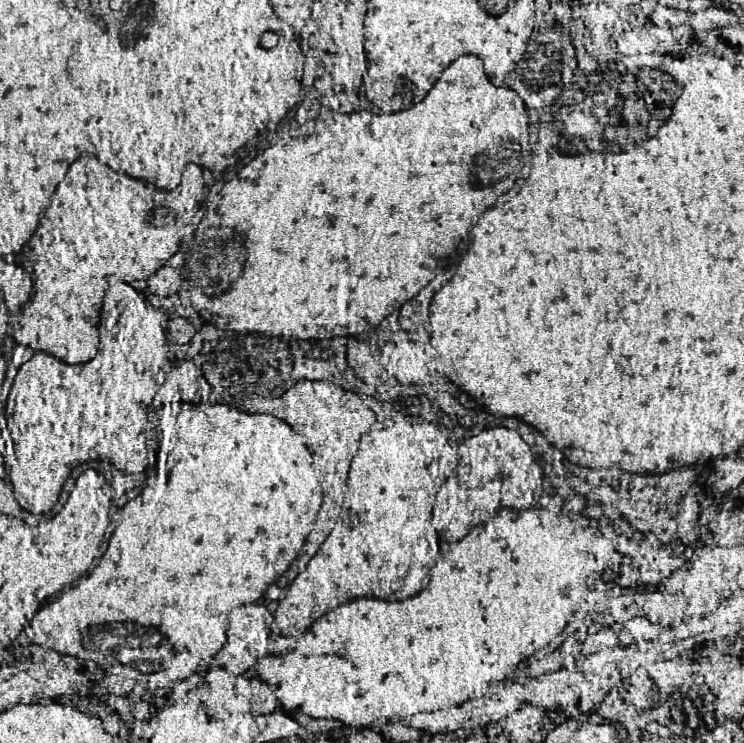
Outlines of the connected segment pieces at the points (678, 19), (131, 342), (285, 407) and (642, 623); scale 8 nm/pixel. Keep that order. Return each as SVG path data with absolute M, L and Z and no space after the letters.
M658 7L652 13L650 21L654 25L658 25L658 27L678 27L678 25L688 23L690 17L694 17L694 13L690 13L690 11L676 11L676 9L662 9L662 7Z
M114 285L106 291L106 297L104 297L104 305L102 305L102 317L100 317L100 325L98 325L98 333L100 333L100 347L98 347L98 353L82 363L82 365L68 365L48 353L36 353L30 361L26 361L20 369L18 369L16 376L13 380L10 389L10 397L8 397L8 407L5 409L6 417L6 429L7 431L1 431L2 440L4 443L4 449L2 456L4 459L4 466L6 474L9 477L10 484L16 503L32 513L32 515L40 515L44 511L48 511L52 507L52 503L56 501L60 489L62 489L62 483L64 479L68 477L68 473L82 461L90 461L90 459L104 459L104 461L110 461L118 471L124 471L124 473L140 473L144 471L148 465L148 417L147 408L151 403L154 396L154 389L156 385L162 383L162 379L165 377L165 371L169 365L169 361L166 353L166 345L164 345L164 329L160 325L160 317L158 317L158 311L154 307L148 305L146 301L146 295L140 295L136 293L130 285Z
M296 381L282 397L256 403L252 407L252 411L254 413L268 413L268 415L288 423L300 435L300 439L304 441L304 445L312 453L312 461L314 461L314 467L318 471L322 491L324 491L324 505L320 509L320 515L316 519L312 533L306 541L304 551L290 565L290 569L278 579L282 587L288 587L294 581L294 577L310 563L310 559L316 555L316 551L322 547L322 543L326 541L326 537L332 529L334 517L338 513L340 501L346 491L344 481L346 481L346 473L350 469L350 463L354 459L354 453L358 449L358 441L370 431L376 417L354 393L338 389L338 387L324 383L324 381Z
M632 617L622 627L622 645L632 645L638 641L650 641L658 635L658 627L648 617Z

